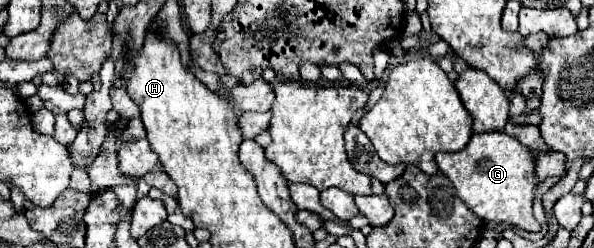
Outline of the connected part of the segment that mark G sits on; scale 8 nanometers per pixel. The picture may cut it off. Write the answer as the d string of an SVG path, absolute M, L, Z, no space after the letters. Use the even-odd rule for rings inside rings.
M505 132L473 134L469 144L453 154L439 152L435 156L439 170L453 182L457 196L471 208L481 220L509 222L525 230L537 232L541 224L533 216L533 186L535 186L535 166L531 150L519 144Z

